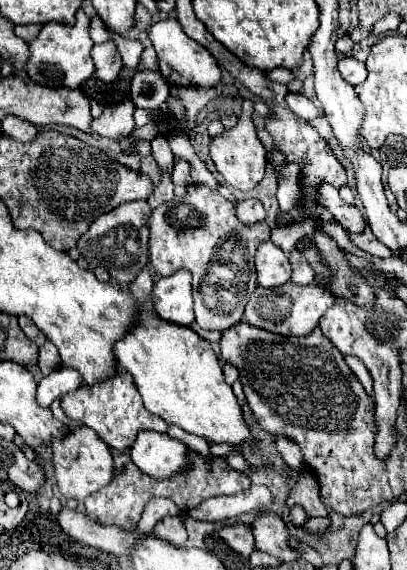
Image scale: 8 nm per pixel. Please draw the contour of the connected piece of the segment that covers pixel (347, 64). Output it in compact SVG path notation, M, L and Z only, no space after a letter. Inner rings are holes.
M351 56L339 60L339 72L341 72L343 80L347 80L351 86L361 84L361 82L365 82L365 78L367 78L367 68L365 68L365 64L359 62L359 60L355 60L355 58L351 58Z

